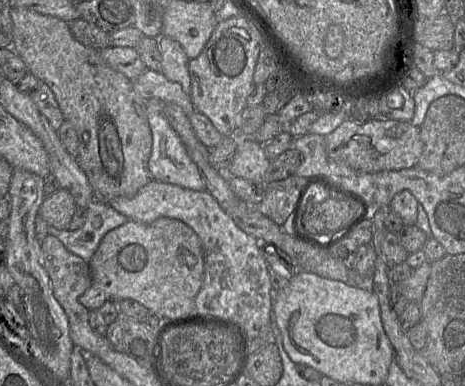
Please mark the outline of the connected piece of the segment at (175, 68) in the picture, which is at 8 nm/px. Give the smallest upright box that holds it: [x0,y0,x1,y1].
[158,35,190,94]

